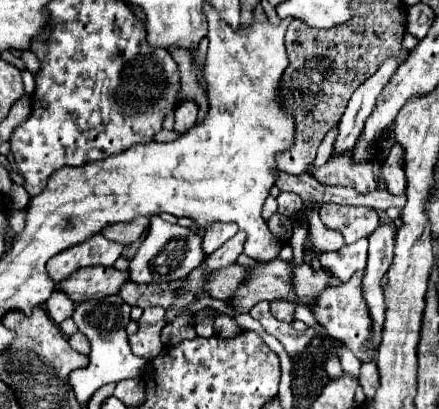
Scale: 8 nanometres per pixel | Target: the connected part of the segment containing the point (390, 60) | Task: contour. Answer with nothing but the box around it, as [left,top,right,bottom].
[335,57,399,151]

